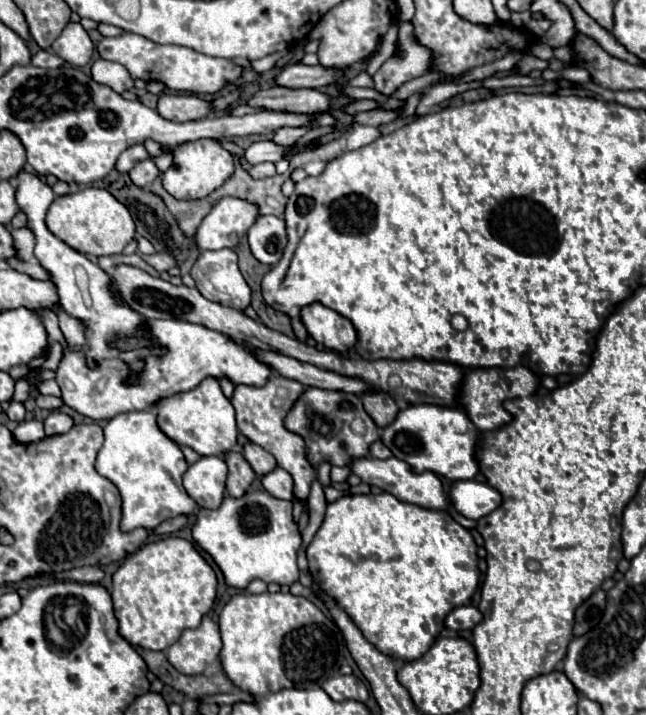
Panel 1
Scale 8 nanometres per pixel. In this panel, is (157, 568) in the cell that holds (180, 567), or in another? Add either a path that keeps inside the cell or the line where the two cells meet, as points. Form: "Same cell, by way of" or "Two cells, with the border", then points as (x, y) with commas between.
Same cell, by way of (169, 566)

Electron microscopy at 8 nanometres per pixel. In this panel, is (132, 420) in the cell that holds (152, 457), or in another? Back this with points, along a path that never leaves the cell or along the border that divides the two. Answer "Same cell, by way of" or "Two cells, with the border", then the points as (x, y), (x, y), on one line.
Same cell, by way of (153, 456), (145, 421)

